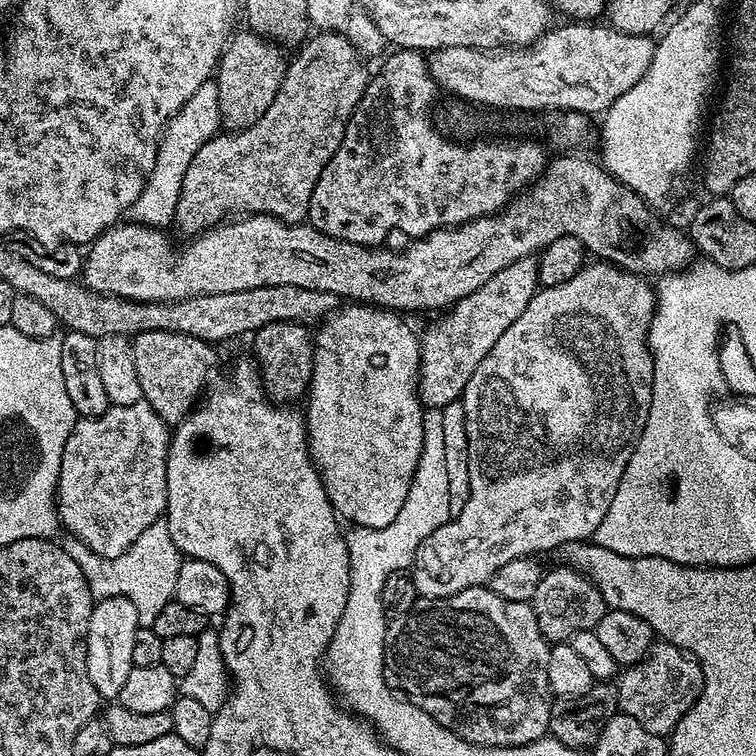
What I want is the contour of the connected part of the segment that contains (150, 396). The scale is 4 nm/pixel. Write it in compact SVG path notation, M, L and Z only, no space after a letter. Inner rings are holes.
M162 330L136 334L132 340L132 349L134 367L138 369L138 382L142 385L143 400L165 424L181 424L205 391L204 379L216 368L217 349L211 343L191 337L190 334Z

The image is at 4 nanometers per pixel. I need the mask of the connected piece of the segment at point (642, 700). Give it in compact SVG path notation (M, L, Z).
M657 639L637 664L629 664L619 673L616 684L616 693L620 699L618 708L634 718L634 722L646 726L650 734L667 737L694 706L703 688L704 675L700 663L678 645Z

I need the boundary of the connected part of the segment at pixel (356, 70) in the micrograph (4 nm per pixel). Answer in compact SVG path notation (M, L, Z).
M317 31L299 45L296 57L291 57L285 67L282 86L270 102L270 110L258 118L258 122L240 132L225 131L218 134L190 162L186 178L182 178L182 190L178 196L175 227L180 227L192 238L237 214L256 213L272 215L287 224L299 224L307 217L310 198L326 162L334 158L346 126L362 98L370 79L365 57L342 33Z

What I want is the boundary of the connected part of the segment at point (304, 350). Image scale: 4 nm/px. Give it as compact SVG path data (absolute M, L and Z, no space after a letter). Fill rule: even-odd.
M278 321L270 322L256 332L251 333L250 340L252 340L253 352L251 355L254 357L254 363L260 373L260 382L264 385L264 395L277 405L292 406L297 403L295 400L301 399L300 401L303 401L306 393L312 387L312 371L314 370L316 349L313 333L311 331L308 333L307 330L308 328L303 323Z

